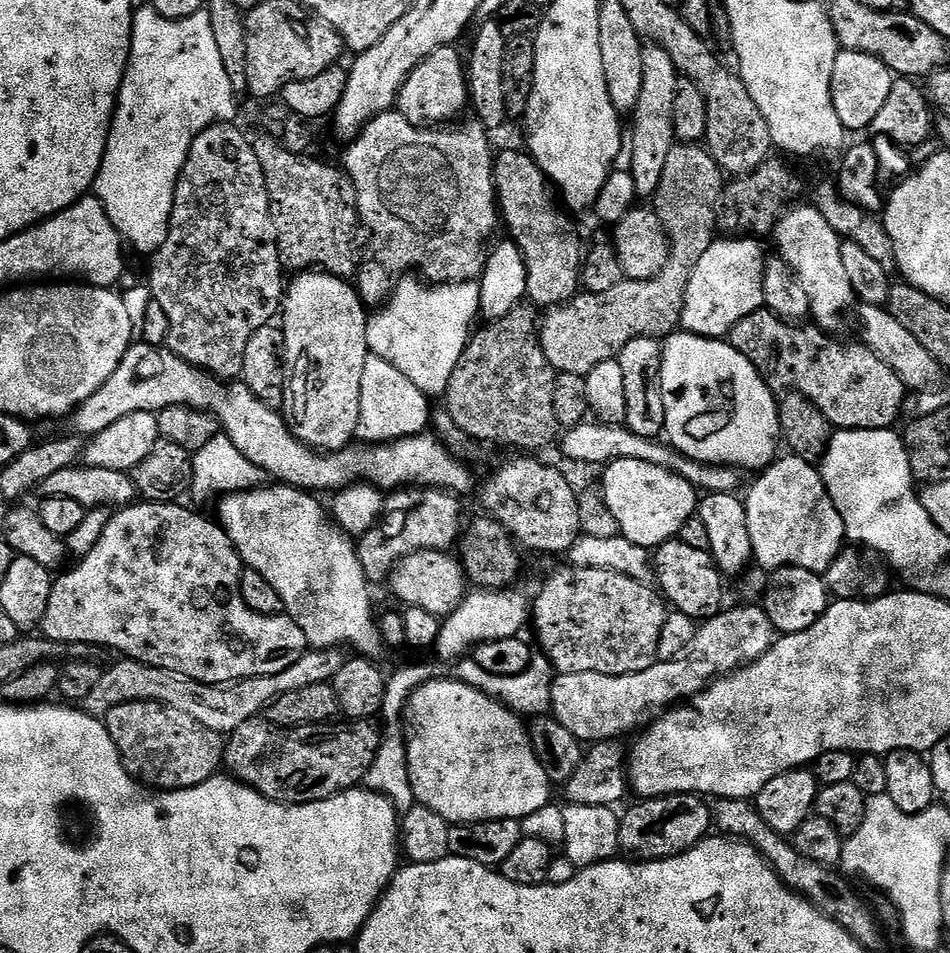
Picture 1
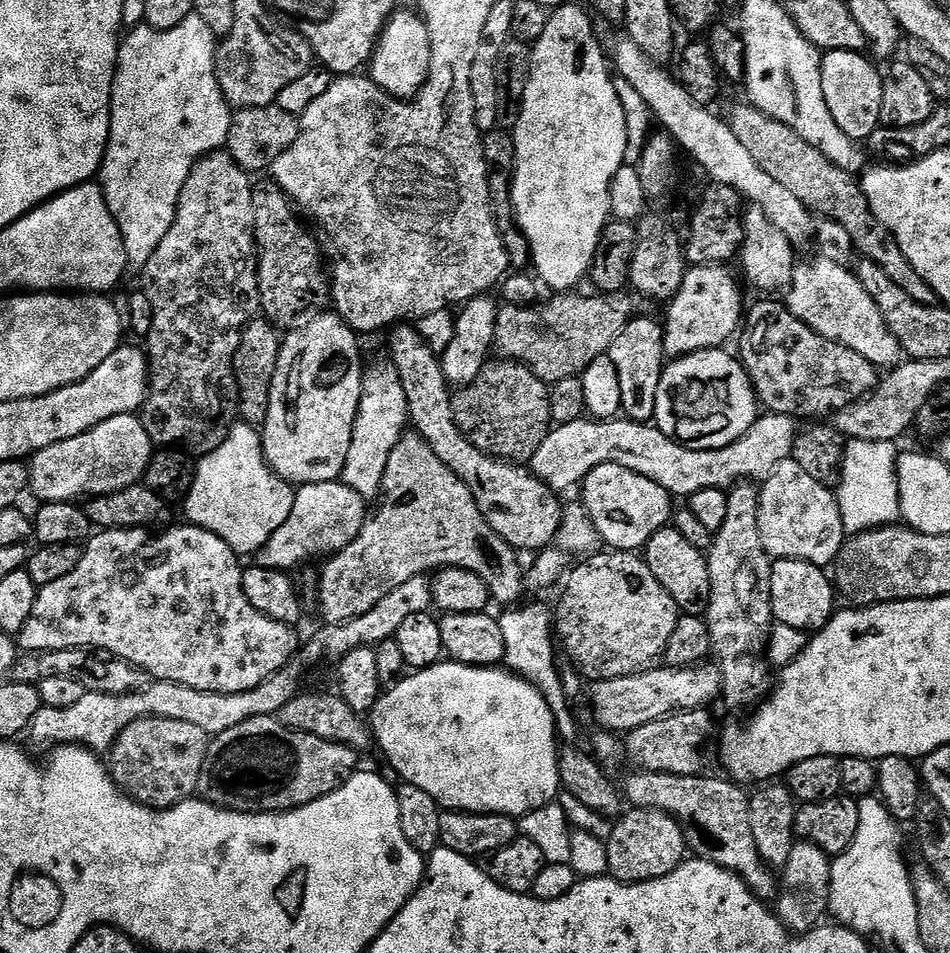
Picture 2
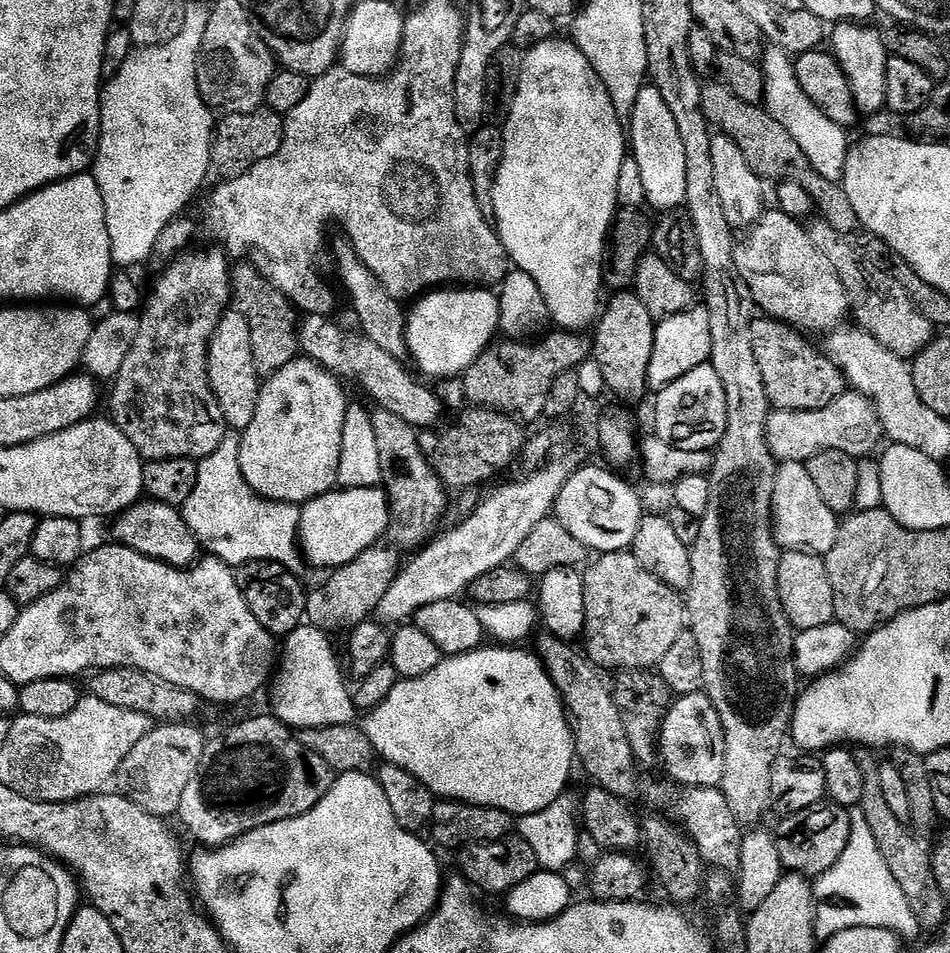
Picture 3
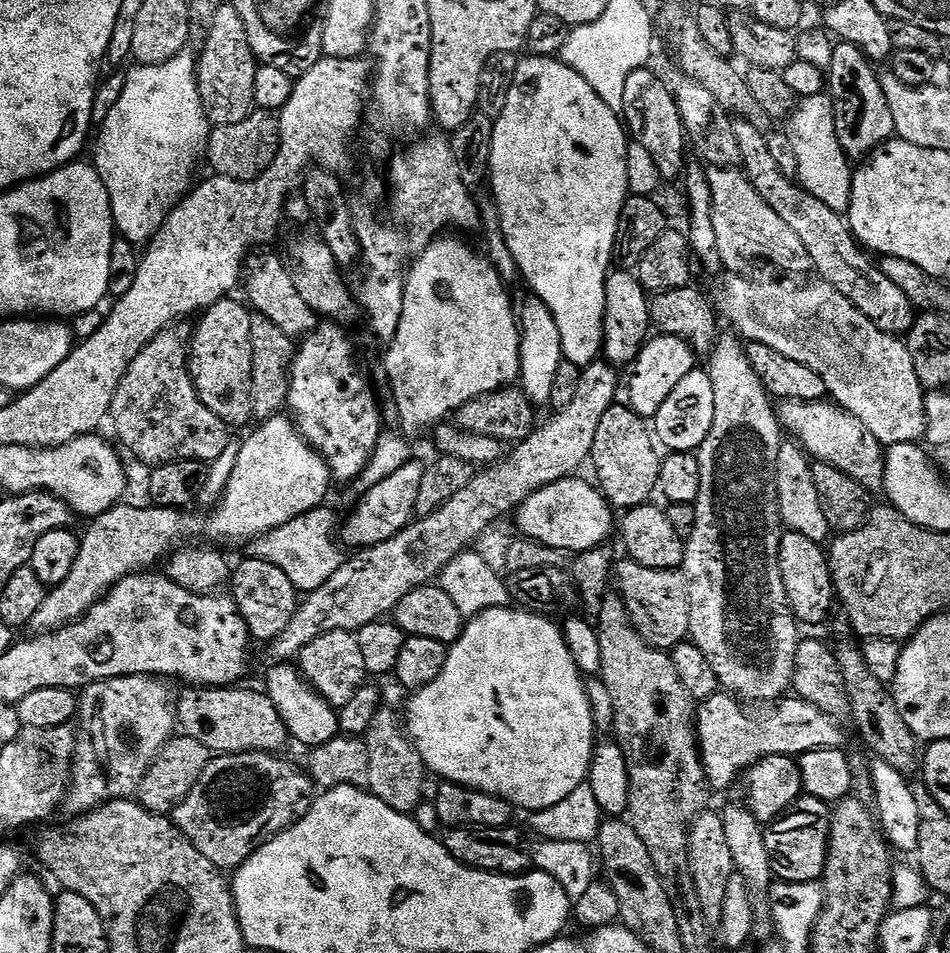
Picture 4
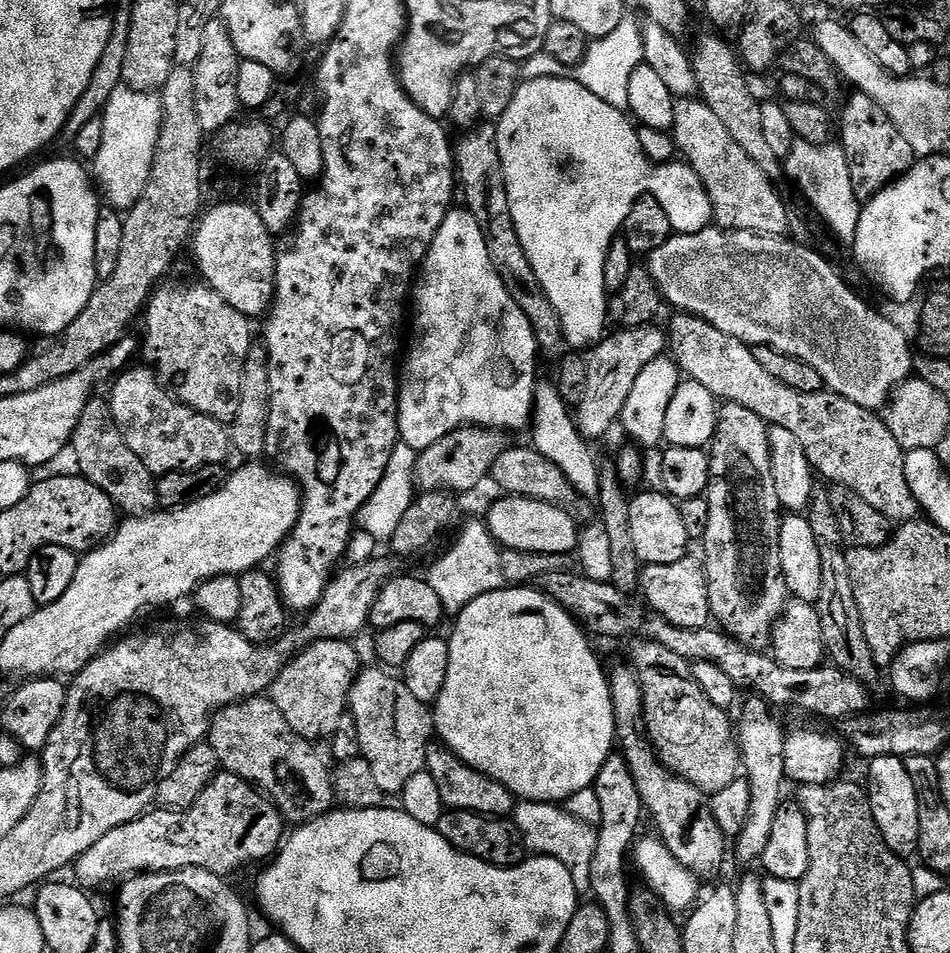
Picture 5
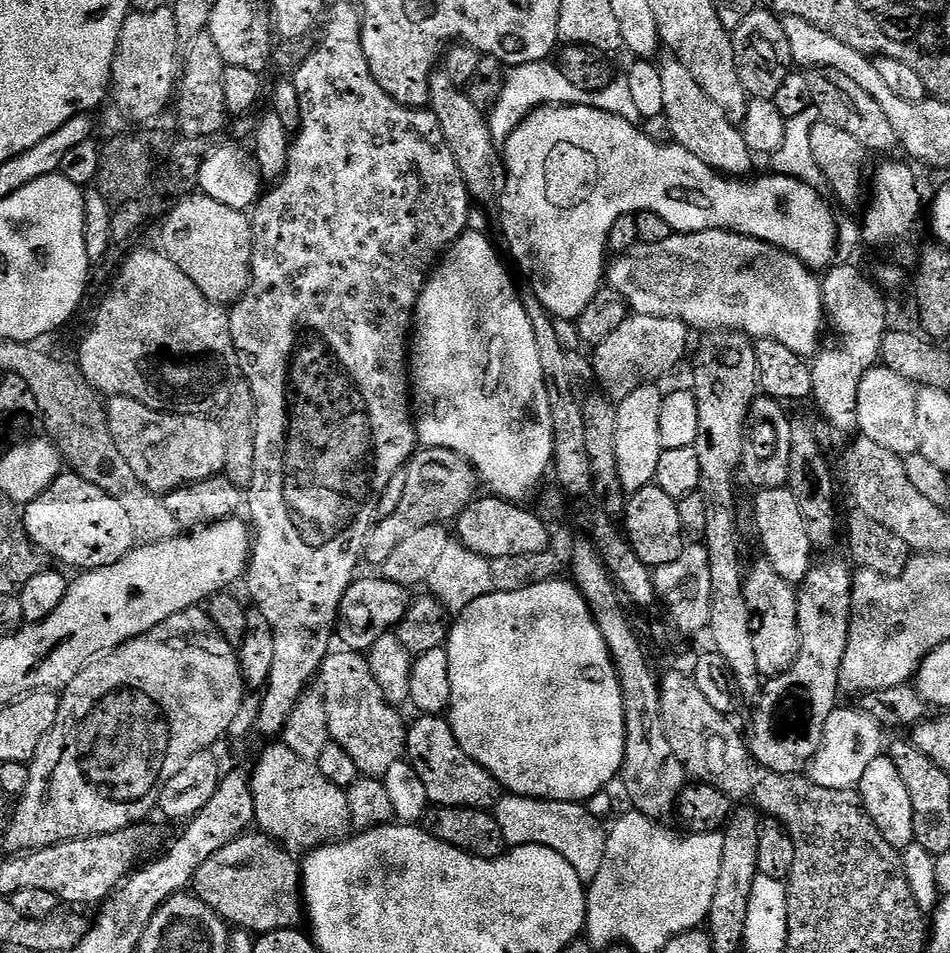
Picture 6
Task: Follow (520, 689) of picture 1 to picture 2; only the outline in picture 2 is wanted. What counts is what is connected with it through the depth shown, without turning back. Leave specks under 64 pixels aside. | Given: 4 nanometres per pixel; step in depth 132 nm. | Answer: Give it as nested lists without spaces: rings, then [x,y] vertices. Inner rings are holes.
[[[528,604],[521,610],[520,616],[522,619],[528,620],[528,633],[525,636],[514,636],[514,634],[508,636],[504,655],[507,671],[516,673],[526,682],[535,686],[538,694],[542,694],[542,698],[546,698],[546,706],[550,706],[559,731],[563,735],[565,732],[566,735],[572,736],[576,732],[576,720],[572,717],[572,708],[568,705],[571,704],[570,698],[565,694],[558,659],[556,660],[556,654],[552,650],[552,644],[554,648],[553,609],[547,608],[544,604]]]

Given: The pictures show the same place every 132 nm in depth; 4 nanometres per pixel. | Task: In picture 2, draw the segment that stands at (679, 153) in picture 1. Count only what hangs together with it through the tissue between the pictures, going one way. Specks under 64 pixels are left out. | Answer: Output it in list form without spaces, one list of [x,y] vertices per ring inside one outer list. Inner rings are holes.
[[[628,290],[602,292],[591,294],[592,296],[572,295],[576,294],[552,294],[549,295],[549,300],[542,301],[541,299],[527,306],[505,303],[496,314],[495,351],[505,360],[519,360],[539,380],[551,386],[562,382],[567,376],[580,376],[589,371],[595,365],[592,363],[599,356],[601,359],[607,353],[609,346],[614,342],[614,338],[618,338],[620,331],[645,311],[645,297]]]

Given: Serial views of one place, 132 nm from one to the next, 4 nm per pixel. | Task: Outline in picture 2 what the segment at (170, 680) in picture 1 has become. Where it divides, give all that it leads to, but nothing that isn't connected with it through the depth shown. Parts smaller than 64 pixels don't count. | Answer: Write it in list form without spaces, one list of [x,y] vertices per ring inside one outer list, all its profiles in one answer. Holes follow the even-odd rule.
[[[423,575],[410,578],[410,582],[398,586],[398,590],[390,590],[390,594],[386,594],[386,598],[382,598],[382,602],[374,606],[374,610],[366,610],[366,614],[350,618],[341,624],[321,627],[321,632],[301,652],[299,649],[298,658],[289,660],[282,670],[266,678],[266,682],[258,682],[254,690],[242,690],[234,694],[203,692],[178,682],[153,679],[145,688],[130,694],[115,696],[85,692],[81,700],[74,702],[74,706],[65,708],[41,706],[38,714],[34,714],[32,719],[30,737],[32,736],[36,744],[48,744],[47,746],[78,744],[91,748],[97,754],[104,754],[111,749],[112,741],[116,740],[118,734],[130,722],[147,716],[178,718],[178,722],[190,722],[193,726],[206,730],[209,737],[214,737],[222,734],[222,730],[230,730],[230,726],[238,726],[238,722],[246,722],[246,718],[276,716],[280,713],[282,706],[286,706],[286,702],[299,696],[302,691],[300,683],[304,680],[304,664],[316,664],[323,656],[332,662],[338,662],[343,656],[350,654],[350,650],[370,648],[383,640],[391,640],[405,618],[427,612],[432,607],[432,585],[429,577]]]

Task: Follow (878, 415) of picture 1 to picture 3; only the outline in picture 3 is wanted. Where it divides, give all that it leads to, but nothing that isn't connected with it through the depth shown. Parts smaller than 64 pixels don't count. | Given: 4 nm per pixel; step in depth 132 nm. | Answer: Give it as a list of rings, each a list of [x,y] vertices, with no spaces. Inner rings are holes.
[[[757,318],[752,321],[754,354],[758,354],[758,370],[766,382],[768,403],[773,409],[822,410],[846,391],[844,371],[828,356],[827,351],[815,348],[803,331],[783,320]]]

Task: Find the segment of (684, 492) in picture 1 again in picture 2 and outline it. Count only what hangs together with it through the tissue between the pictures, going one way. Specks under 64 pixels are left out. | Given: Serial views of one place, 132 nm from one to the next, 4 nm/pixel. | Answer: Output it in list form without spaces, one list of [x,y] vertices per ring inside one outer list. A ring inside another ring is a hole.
[[[603,464],[590,470],[590,474],[582,481],[583,488],[584,509],[590,514],[601,541],[609,549],[618,552],[636,552],[643,549],[648,539],[665,528],[674,516],[672,493],[642,474],[626,470],[626,466]]]

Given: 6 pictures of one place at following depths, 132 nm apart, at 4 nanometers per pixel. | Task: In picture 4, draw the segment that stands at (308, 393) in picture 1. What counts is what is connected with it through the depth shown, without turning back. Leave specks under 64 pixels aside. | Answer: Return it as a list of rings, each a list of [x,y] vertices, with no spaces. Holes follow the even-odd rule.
[[[287,415],[269,416],[263,422],[265,424],[261,428],[254,429],[240,444],[240,452],[236,455],[230,482],[218,505],[213,509],[214,516],[208,522],[208,536],[212,539],[209,541],[220,542],[216,540],[264,535],[278,526],[286,526],[286,522],[321,507],[327,501],[324,499],[328,496],[330,474],[323,456],[300,436]]]

